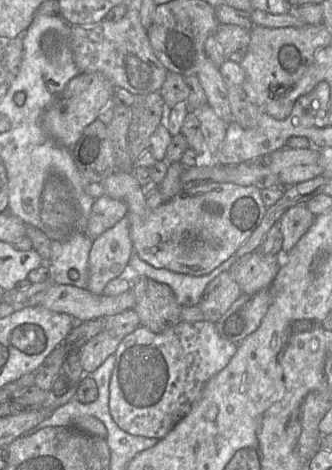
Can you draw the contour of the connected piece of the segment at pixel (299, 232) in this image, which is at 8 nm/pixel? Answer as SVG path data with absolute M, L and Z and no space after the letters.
M306 204L291 207L281 216L277 224L283 236L282 254L294 247L314 223L315 217Z

